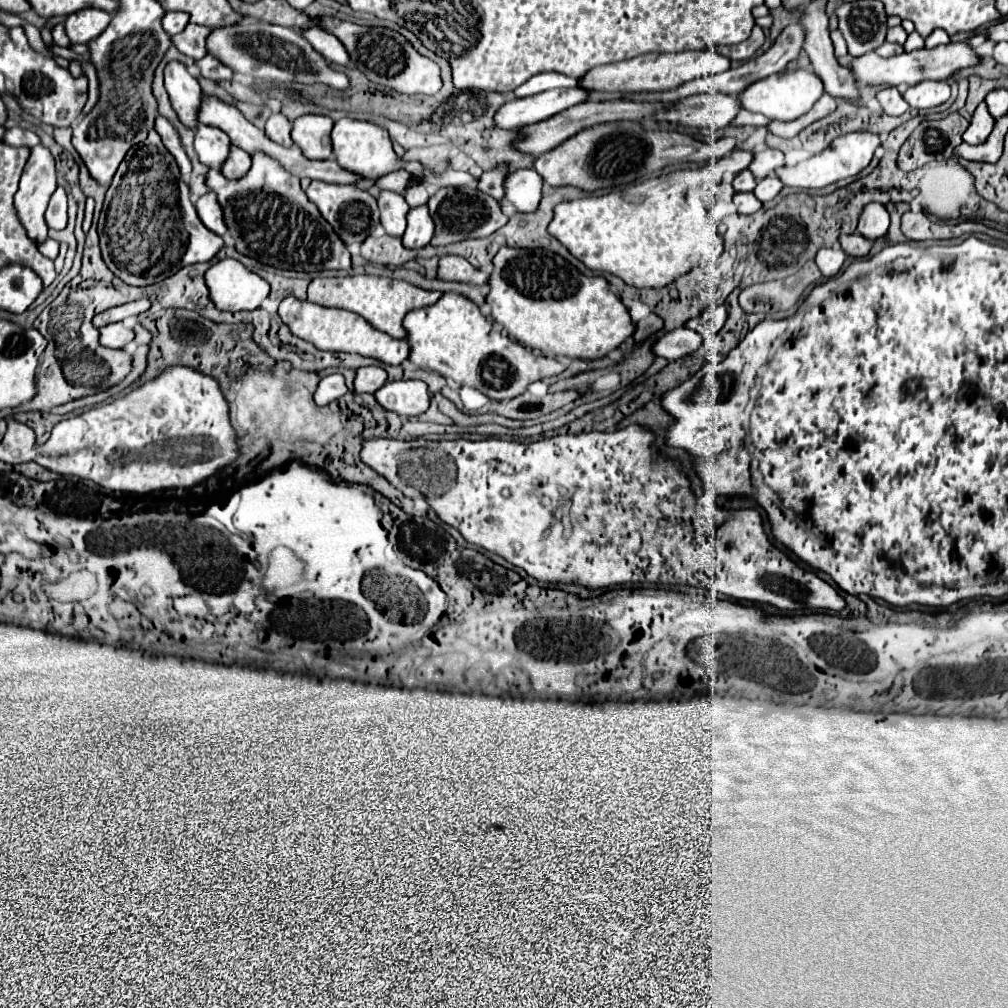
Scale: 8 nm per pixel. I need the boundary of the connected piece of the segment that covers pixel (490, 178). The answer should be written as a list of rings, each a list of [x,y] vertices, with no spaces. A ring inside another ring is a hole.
[[[499,163],[489,171],[483,171],[481,179],[479,179],[479,191],[495,197],[497,201],[503,197],[503,179],[507,173],[507,165]]]

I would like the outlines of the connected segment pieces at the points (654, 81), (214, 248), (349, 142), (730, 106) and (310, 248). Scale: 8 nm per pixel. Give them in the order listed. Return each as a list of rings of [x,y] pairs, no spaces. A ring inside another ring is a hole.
[[[683,51],[683,53],[663,53],[663,55],[643,55],[635,57],[631,61],[621,61],[615,65],[603,65],[591,69],[579,85],[583,89],[593,91],[613,91],[613,93],[633,93],[633,91],[665,91],[665,89],[677,89],[681,83],[693,81],[697,77],[705,75],[717,75],[731,67],[731,61],[717,51]]]
[[[179,181],[179,205],[183,205],[183,225],[179,225],[179,229],[183,229],[187,233],[187,245],[183,245],[183,253],[179,253],[179,265],[171,265],[171,269],[175,269],[175,273],[191,263],[203,263],[209,261],[217,255],[217,251],[225,245],[225,241],[207,231],[199,217],[197,211],[189,199],[189,187],[187,183]]]
[[[341,119],[333,125],[333,131],[331,131],[331,141],[333,141],[333,153],[335,153],[335,161],[363,177],[363,179],[377,179],[377,177],[383,177],[387,173],[396,169],[404,169],[407,172],[414,175],[421,175],[425,179],[424,186],[430,196],[434,195],[435,191],[438,191],[440,187],[453,186],[458,187],[460,185],[453,185],[453,173],[454,170],[448,168],[443,174],[434,174],[424,165],[418,162],[397,162],[397,155],[391,147],[391,139],[387,135],[387,131],[379,125],[373,125],[373,123],[367,123],[367,121],[355,121],[355,119]]]
[[[697,93],[687,99],[681,99],[671,111],[657,113],[655,119],[665,119],[691,127],[727,127],[741,111],[741,103],[735,95],[727,93]]]
[[[265,153],[251,155],[253,165],[243,181],[227,181],[219,175],[219,169],[209,169],[207,185],[211,191],[217,193],[219,203],[223,205],[223,213],[227,217],[227,227],[231,237],[237,243],[237,251],[253,257],[265,265],[279,267],[279,269],[293,269],[293,271],[323,271],[323,269],[351,269],[351,255],[333,227],[321,217],[317,207],[307,199],[305,191],[299,185],[299,177],[287,173],[275,159]]]

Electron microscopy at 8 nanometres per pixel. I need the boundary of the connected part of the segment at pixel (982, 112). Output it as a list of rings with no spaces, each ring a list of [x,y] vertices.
[[[981,103],[973,117],[971,117],[971,123],[967,127],[967,131],[963,133],[963,141],[969,143],[969,145],[981,145],[987,141],[987,137],[991,135],[993,131],[993,125],[995,125],[995,119],[989,115],[987,111],[987,105]]]

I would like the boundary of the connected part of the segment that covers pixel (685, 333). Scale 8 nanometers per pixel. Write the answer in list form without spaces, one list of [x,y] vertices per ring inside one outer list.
[[[679,327],[673,329],[669,333],[665,333],[657,343],[655,343],[655,353],[659,357],[665,359],[681,359],[685,355],[695,353],[699,347],[703,345],[703,335],[687,329],[687,327]]]

